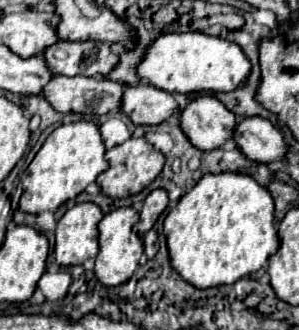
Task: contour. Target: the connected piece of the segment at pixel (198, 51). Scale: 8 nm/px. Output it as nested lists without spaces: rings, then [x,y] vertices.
[[[161,32],[147,48],[143,58],[135,66],[135,74],[141,80],[165,90],[165,92],[231,92],[235,90],[251,70],[249,58],[243,50],[219,36],[207,36],[203,32]]]

